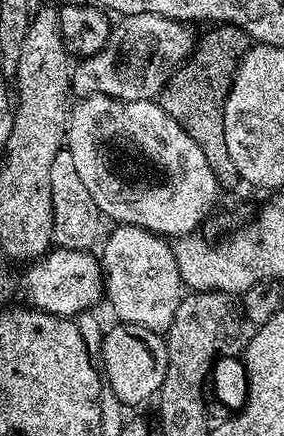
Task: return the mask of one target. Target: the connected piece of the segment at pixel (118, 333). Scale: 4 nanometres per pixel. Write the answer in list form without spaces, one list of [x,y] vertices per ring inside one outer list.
[[[119,322],[112,330],[108,329],[104,333],[97,354],[99,358],[103,357],[101,374],[106,385],[124,407],[139,406],[158,395],[167,371],[167,344],[164,335],[154,334],[149,328],[141,328],[132,322]]]

